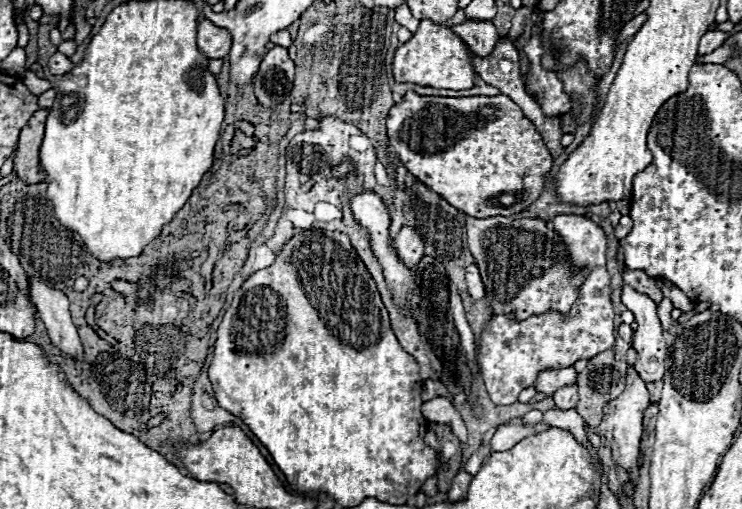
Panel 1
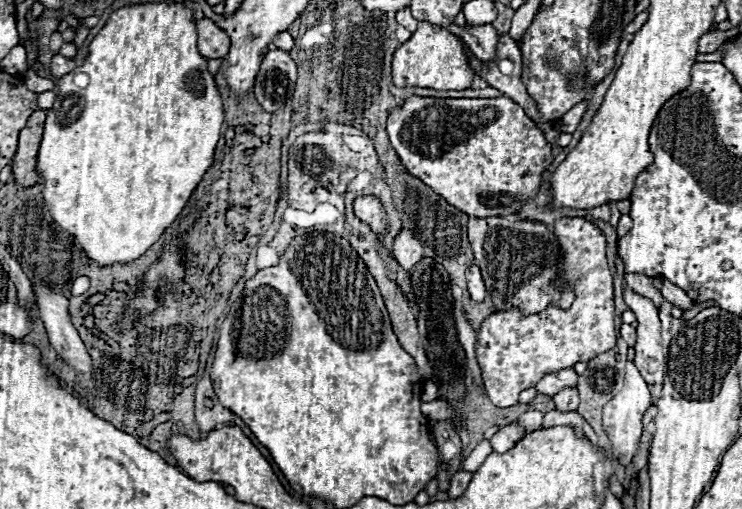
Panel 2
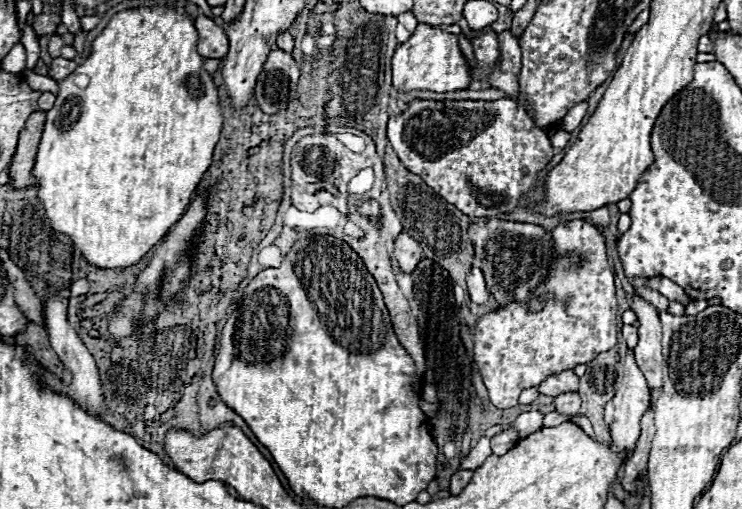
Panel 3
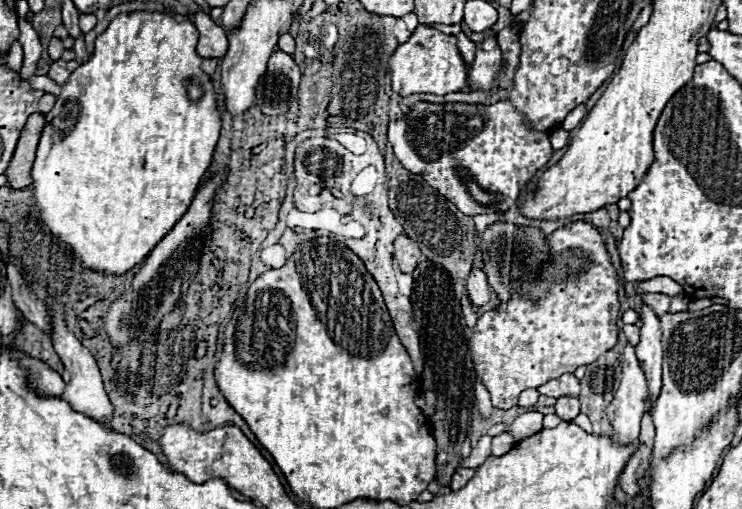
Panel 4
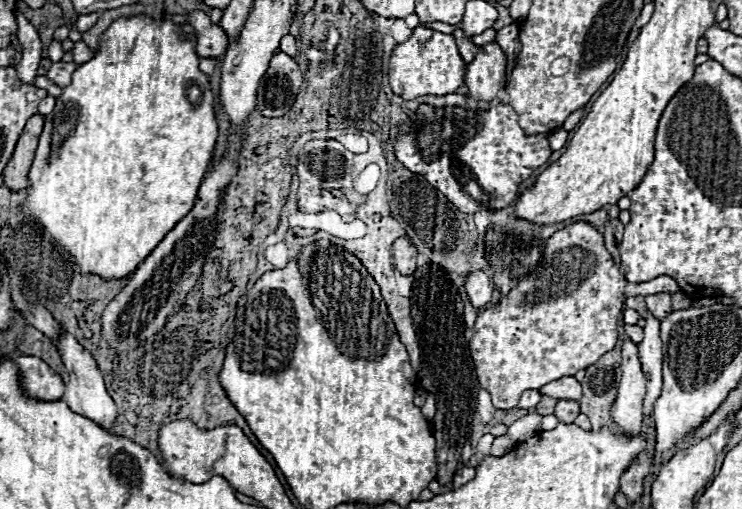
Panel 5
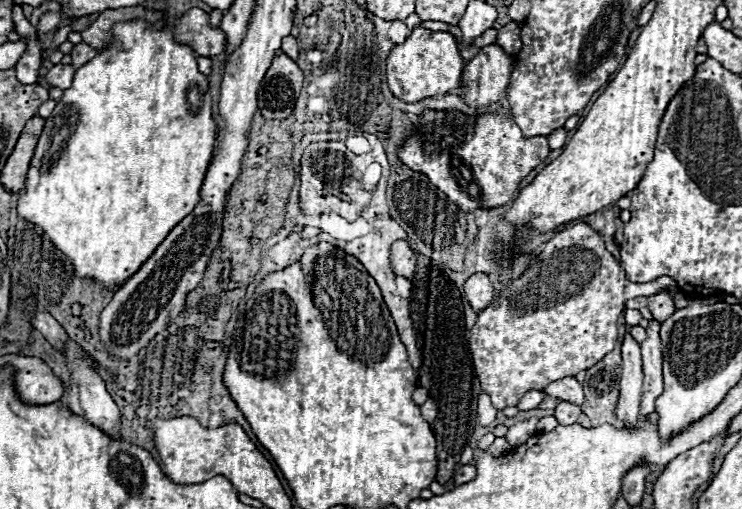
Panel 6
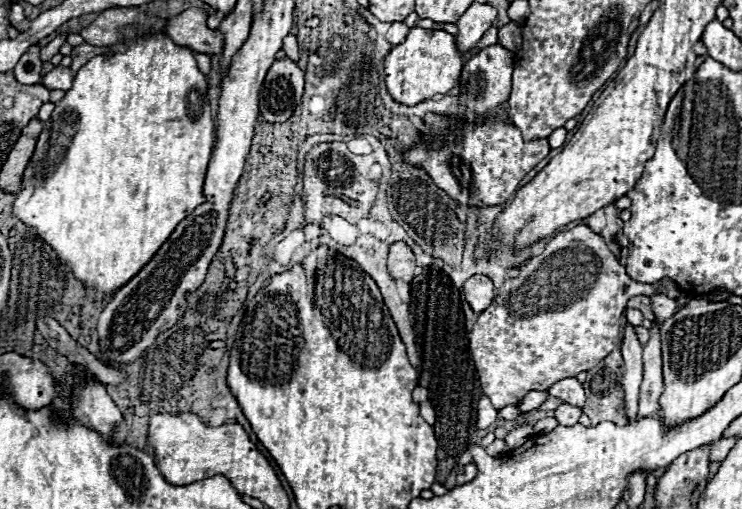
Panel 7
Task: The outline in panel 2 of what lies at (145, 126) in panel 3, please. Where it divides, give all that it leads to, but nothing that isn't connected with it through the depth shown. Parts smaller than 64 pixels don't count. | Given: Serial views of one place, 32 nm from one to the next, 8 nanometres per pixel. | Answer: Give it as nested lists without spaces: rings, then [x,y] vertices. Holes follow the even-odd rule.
[[[162,2],[162,4],[136,4],[136,6],[126,6],[126,8],[120,8],[120,10],[116,10],[110,18],[108,18],[108,22],[106,22],[106,26],[100,30],[100,34],[92,40],[92,44],[90,44],[90,52],[88,52],[88,56],[86,56],[86,60],[84,60],[84,64],[82,66],[78,66],[78,68],[74,68],[74,72],[70,72],[68,76],[64,76],[64,78],[60,78],[58,80],[58,96],[56,96],[56,102],[54,102],[54,106],[48,110],[48,118],[46,118],[46,128],[44,128],[44,136],[42,136],[42,144],[40,144],[40,150],[38,150],[38,164],[36,164],[36,172],[38,172],[38,176],[40,176],[40,184],[44,186],[44,190],[42,190],[42,200],[44,200],[44,204],[46,204],[46,208],[48,208],[48,212],[50,212],[50,216],[52,216],[52,222],[56,224],[56,228],[58,230],[64,230],[64,232],[68,232],[68,234],[72,234],[74,238],[76,238],[76,242],[78,242],[78,246],[80,246],[80,250],[86,254],[86,258],[90,258],[90,260],[94,260],[94,262],[98,262],[100,266],[114,266],[114,264],[130,264],[130,262],[134,262],[134,260],[138,260],[162,234],[164,234],[164,230],[180,216],[180,212],[184,210],[184,206],[188,204],[188,200],[190,200],[190,196],[192,196],[192,192],[196,190],[196,186],[198,186],[198,182],[202,180],[202,176],[204,176],[204,172],[212,166],[212,156],[214,156],[214,148],[216,148],[216,142],[218,142],[218,138],[220,138],[220,128],[222,128],[222,120],[224,120],[224,110],[222,110],[222,100],[220,100],[220,94],[218,94],[218,88],[216,88],[216,84],[214,84],[214,76],[208,72],[208,68],[206,68],[206,58],[198,52],[198,48],[196,48],[196,40],[198,40],[198,32],[196,32],[196,26],[194,26],[194,14],[192,14],[192,10],[188,10],[184,4],[180,4],[180,2],[174,2],[174,4],[166,4],[166,2]]]

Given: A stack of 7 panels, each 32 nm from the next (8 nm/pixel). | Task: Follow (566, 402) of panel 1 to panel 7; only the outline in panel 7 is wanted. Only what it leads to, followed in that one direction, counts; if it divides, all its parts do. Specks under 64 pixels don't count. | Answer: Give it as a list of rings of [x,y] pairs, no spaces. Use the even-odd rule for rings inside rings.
[[[562,404],[556,408],[556,420],[560,426],[574,426],[578,424],[578,418],[582,416],[582,410],[580,408],[574,408],[570,404]]]

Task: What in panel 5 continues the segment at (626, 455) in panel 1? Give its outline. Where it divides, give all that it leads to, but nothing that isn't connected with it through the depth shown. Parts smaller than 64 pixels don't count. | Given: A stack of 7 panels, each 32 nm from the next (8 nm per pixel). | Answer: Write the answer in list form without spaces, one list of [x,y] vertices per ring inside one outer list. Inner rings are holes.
[[[626,338],[622,346],[622,380],[618,386],[618,398],[612,406],[612,418],[618,422],[618,430],[624,434],[638,434],[642,428],[642,400],[646,394],[644,374],[640,368],[638,346]]]

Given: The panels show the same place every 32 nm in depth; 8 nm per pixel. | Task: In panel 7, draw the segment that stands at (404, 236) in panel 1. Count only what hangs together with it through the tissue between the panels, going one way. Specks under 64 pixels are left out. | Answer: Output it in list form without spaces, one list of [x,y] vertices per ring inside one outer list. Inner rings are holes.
[[[394,242],[390,246],[386,266],[388,266],[388,272],[390,272],[390,276],[394,280],[404,280],[404,282],[410,284],[414,280],[414,276],[416,276],[416,272],[414,272],[416,270],[414,254],[404,242]]]

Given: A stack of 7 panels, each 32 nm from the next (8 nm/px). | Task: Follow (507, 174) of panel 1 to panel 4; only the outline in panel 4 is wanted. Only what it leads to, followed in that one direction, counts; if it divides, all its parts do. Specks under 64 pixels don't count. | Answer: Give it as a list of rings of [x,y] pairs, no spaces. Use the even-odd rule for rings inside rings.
[[[418,102],[404,120],[390,122],[388,140],[404,168],[420,174],[460,212],[470,216],[512,208],[524,184],[554,152],[548,134],[528,130],[522,124],[522,114],[510,102],[492,106]],[[472,182],[484,192],[484,198],[470,194]]]

